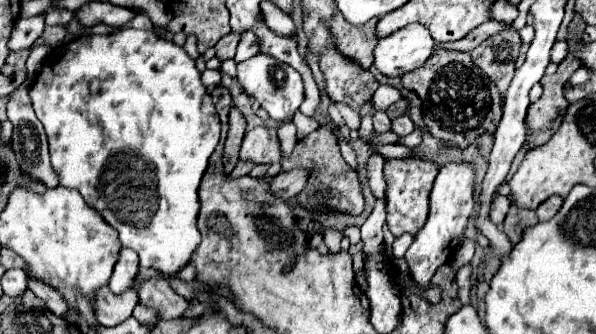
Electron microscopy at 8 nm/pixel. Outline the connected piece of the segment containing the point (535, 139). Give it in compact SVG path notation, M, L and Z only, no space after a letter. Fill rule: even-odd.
M568 54L566 60L558 66L558 72L554 76L544 74L544 78L540 80L544 94L538 102L530 104L528 116L526 116L524 146L528 150L546 144L554 136L554 132L560 128L564 114L568 110L568 102L564 100L562 86L578 66L580 66L580 60Z

